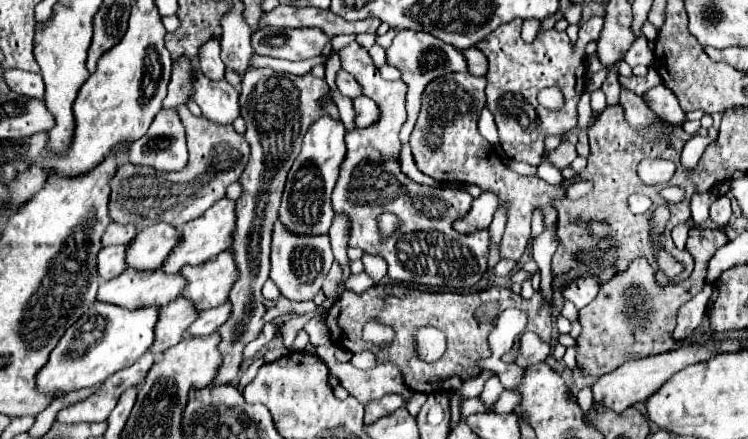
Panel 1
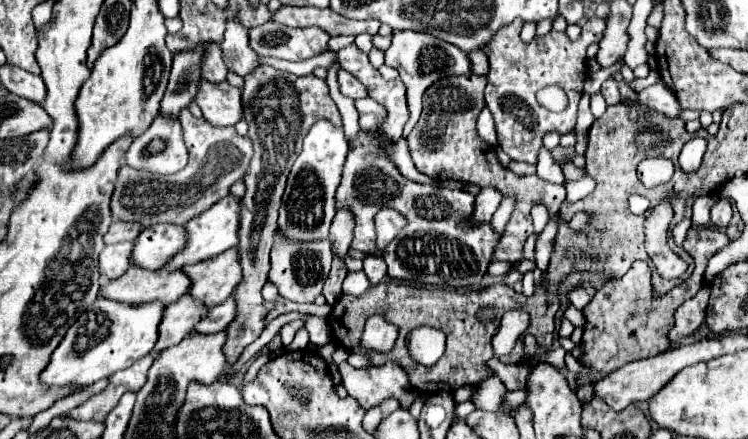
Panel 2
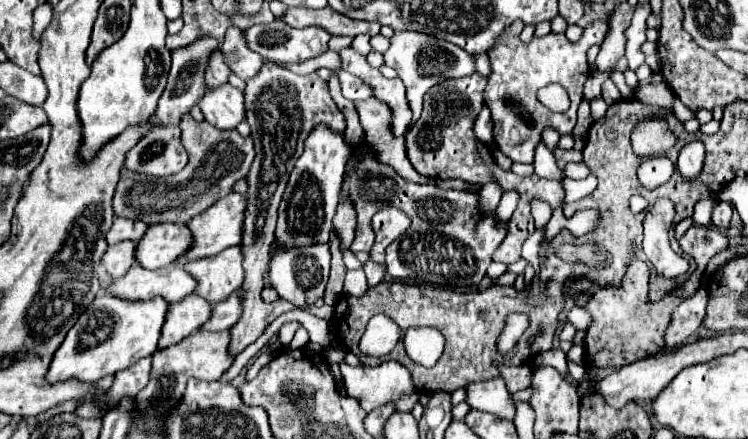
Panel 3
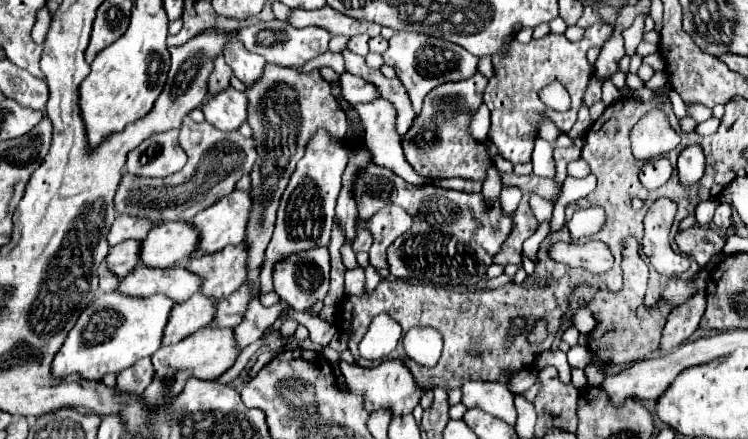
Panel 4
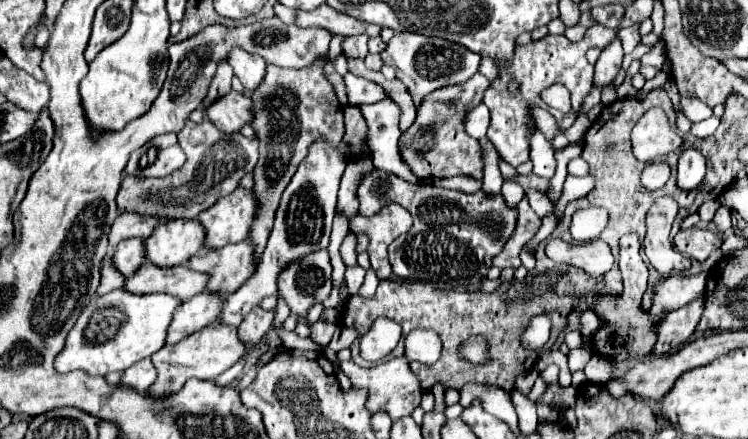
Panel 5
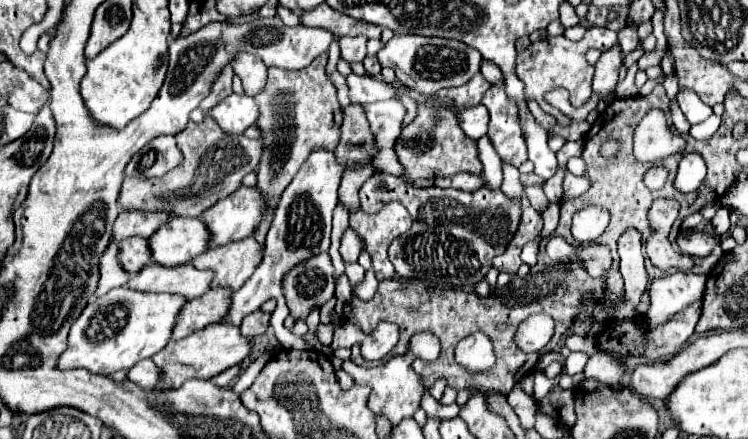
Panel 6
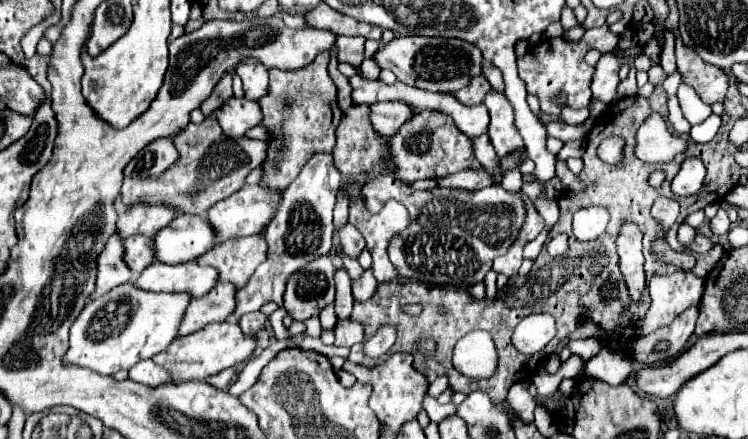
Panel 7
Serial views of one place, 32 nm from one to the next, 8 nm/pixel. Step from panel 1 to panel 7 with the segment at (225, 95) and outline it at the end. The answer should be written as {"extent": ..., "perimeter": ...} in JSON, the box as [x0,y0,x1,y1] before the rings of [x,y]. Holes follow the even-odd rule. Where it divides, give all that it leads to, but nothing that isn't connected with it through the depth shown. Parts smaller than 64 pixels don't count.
{"extent":[216,98,262,138],"perimeter":[[[230,98],[230,102],[218,108],[216,120],[222,126],[224,134],[228,134],[230,138],[242,138],[246,136],[246,130],[262,122],[262,110],[248,98]]]}

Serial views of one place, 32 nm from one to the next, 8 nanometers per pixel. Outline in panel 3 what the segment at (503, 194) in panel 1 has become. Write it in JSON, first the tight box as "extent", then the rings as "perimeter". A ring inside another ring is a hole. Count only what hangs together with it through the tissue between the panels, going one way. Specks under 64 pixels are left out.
{"extent":[406,74,564,264],"perimeter":[[[472,74],[470,78],[458,78],[450,82],[442,82],[434,88],[430,88],[424,96],[424,110],[418,122],[408,130],[406,134],[406,154],[416,172],[428,178],[462,178],[472,184],[486,184],[492,176],[498,180],[502,190],[518,190],[520,192],[520,202],[516,212],[512,214],[508,234],[502,242],[502,246],[494,252],[494,262],[502,264],[514,264],[520,260],[520,250],[524,240],[536,230],[534,228],[534,218],[530,214],[530,200],[532,198],[542,198],[556,208],[562,198],[564,190],[562,184],[556,180],[546,180],[536,174],[532,176],[516,176],[514,172],[504,172],[496,166],[490,150],[486,144],[482,144],[474,132],[472,132],[472,122],[474,116],[480,112],[484,100],[482,92],[486,86],[486,78],[480,74]]]}

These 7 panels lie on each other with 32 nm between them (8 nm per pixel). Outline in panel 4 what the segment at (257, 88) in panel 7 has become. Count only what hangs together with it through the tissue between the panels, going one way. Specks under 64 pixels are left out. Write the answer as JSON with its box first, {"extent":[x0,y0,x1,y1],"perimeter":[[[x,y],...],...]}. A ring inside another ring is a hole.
{"extent":[224,36,266,88],"perimeter":[[[230,36],[230,44],[224,50],[224,58],[226,58],[226,64],[234,70],[234,74],[246,84],[246,88],[258,82],[266,64],[262,56],[248,52],[234,36]]]}

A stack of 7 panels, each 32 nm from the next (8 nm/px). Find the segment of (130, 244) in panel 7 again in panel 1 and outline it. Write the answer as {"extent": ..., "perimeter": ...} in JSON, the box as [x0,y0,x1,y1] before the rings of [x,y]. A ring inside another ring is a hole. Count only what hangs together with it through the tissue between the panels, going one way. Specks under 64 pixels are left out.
{"extent":[98,244,128,280],"perimeter":[[[120,244],[120,246],[106,246],[100,250],[98,254],[98,272],[104,280],[116,278],[118,274],[122,274],[128,264],[126,264],[126,252],[128,252],[128,244]]]}

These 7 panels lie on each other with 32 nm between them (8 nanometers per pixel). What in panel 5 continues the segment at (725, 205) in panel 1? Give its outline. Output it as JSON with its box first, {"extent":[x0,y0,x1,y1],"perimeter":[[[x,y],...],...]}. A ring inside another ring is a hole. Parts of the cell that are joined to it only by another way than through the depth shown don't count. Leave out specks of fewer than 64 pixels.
{"extent":[712,206,732,234],"perimeter":[[[720,206],[720,208],[716,210],[716,216],[714,216],[712,222],[714,222],[714,228],[716,228],[720,234],[728,232],[728,230],[732,228],[732,224],[730,224],[730,208]]]}

